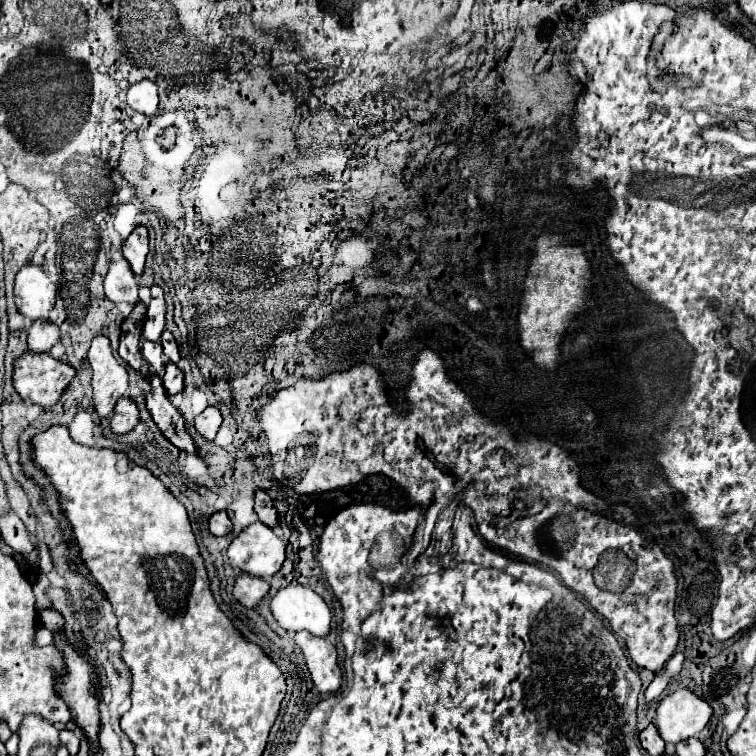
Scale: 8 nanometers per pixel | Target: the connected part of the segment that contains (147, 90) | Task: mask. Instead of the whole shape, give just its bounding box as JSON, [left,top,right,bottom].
[127,79,159,115]

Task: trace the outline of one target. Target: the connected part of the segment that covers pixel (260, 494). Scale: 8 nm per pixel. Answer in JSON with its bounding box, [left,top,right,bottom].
[255,491,279,527]

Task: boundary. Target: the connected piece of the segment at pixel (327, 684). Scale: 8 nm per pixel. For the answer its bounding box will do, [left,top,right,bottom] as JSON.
[295,631,343,693]

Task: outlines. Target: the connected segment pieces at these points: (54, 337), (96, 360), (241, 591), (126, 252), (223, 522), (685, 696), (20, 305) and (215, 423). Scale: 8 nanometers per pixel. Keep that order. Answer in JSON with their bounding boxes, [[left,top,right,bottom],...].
[[29,321,61,353],[89,335,127,417],[233,575,269,609],[123,225,149,275],[209,511,233,537],[655,689,713,743],[15,265,57,319],[195,407,221,441]]

